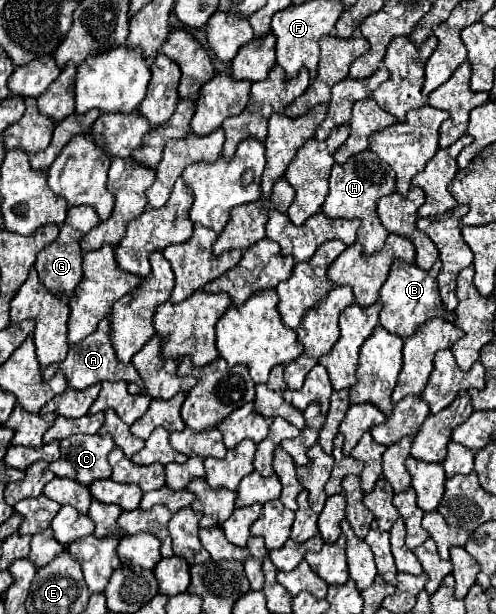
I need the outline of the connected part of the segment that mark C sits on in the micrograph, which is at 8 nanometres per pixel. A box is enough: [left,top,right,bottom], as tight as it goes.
[48,436,114,484]

